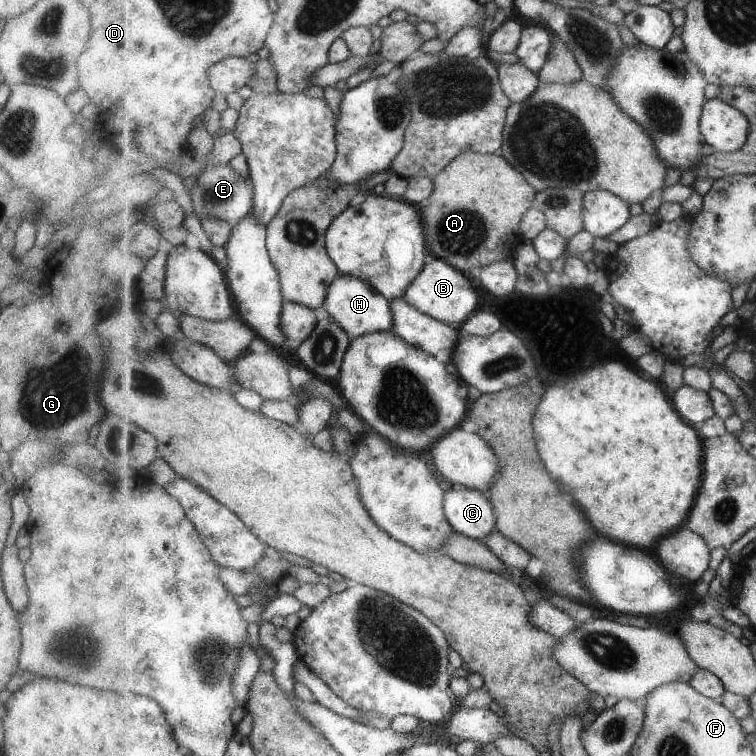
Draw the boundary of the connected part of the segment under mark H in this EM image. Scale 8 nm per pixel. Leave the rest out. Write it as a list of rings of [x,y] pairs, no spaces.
[[[341,274],[333,281],[329,287],[322,313],[333,318],[353,339],[361,337],[363,334],[389,333],[389,330],[394,330],[395,317],[392,301],[385,298],[381,292],[377,292],[369,282],[365,282],[357,276],[351,276],[351,274]]]

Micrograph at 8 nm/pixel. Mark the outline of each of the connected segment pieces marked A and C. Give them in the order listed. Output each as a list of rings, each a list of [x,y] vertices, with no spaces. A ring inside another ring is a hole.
[[[467,151],[455,158],[439,176],[434,177],[435,192],[423,209],[423,226],[431,257],[437,256],[464,273],[473,275],[495,261],[513,259],[517,245],[525,240],[520,229],[521,221],[534,207],[538,193],[528,178],[515,168],[500,153]]]
[[[460,485],[449,486],[445,493],[445,516],[457,533],[475,540],[485,541],[491,533],[497,531],[496,509],[488,493],[483,493],[481,490]]]

